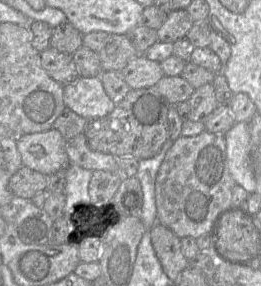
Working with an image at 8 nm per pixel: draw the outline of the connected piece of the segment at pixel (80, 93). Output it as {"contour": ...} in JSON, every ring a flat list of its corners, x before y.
{"contour":[[100,77,83,78,63,87,65,107,86,120,102,118,111,113,115,103,106,94]]}

